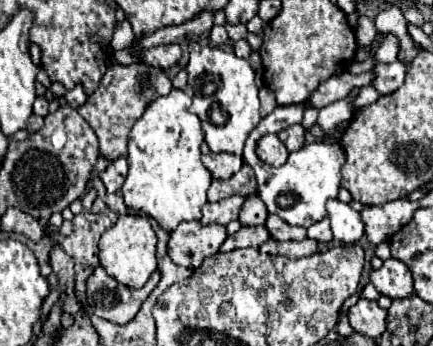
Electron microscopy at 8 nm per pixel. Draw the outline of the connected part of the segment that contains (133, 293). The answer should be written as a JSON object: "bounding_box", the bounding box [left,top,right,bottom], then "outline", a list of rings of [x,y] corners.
{"bounding_box":[88,266,160,324],"outline":[[[98,266],[88,278],[88,306],[98,318],[110,320],[114,324],[128,324],[138,314],[140,306],[158,286],[158,282],[160,270],[156,270],[142,288],[122,286],[110,278],[102,266]]]}

